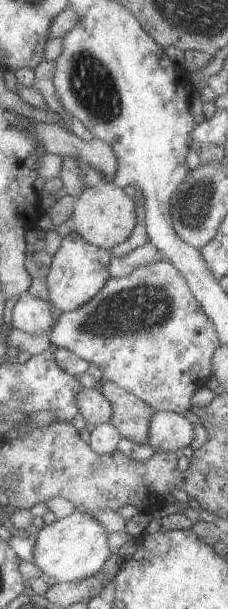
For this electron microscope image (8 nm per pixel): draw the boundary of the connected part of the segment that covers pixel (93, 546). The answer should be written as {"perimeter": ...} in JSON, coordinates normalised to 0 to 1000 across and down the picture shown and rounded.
{"perimeter":[[[329,841],[215,864],[189,862],[158,875],[145,923],[193,947],[268,957],[320,957],[425,944],[456,936],[487,910],[478,874],[461,860],[430,857],[395,842]]]}

